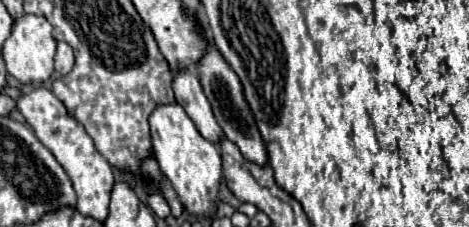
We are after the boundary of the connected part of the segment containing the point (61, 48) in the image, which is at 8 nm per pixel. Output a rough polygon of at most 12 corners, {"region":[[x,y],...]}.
{"region":[[67,42],[57,44],[55,74],[65,76],[73,70],[75,58]]}

